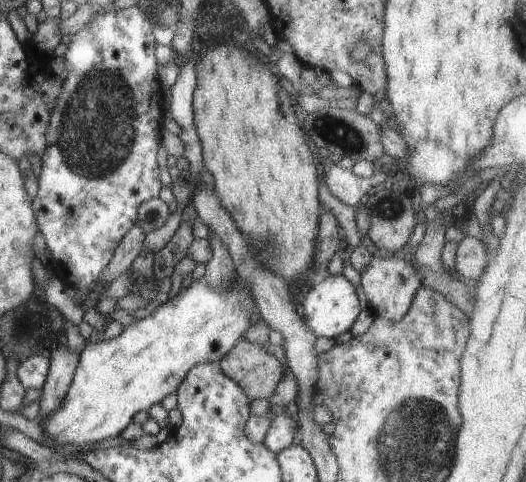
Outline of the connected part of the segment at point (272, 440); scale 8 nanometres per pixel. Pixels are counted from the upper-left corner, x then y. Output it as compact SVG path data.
M297 396L284 409L285 413L271 419L269 431L263 441L265 447L275 454L291 446L293 438L298 435L296 430L299 411Z

